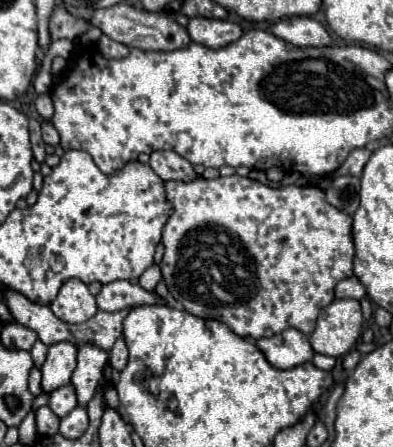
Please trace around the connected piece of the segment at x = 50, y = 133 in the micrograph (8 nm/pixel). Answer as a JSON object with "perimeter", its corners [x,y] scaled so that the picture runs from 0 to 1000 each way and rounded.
{"perimeter":[[[109,271],[109,275],[104,275],[104,289],[109,289],[109,315],[115,315],[120,324],[145,329],[145,324],[150,324],[150,298],[145,298],[145,289],[135,284],[135,275],[130,275],[130,271]]]}

